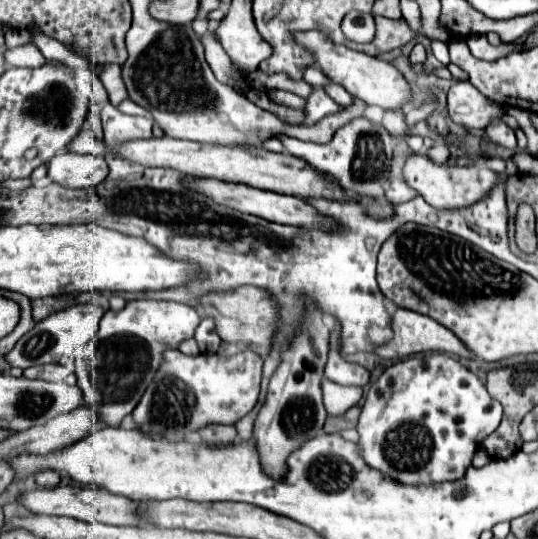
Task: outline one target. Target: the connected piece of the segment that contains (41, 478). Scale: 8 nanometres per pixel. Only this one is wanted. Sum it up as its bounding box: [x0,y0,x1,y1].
[36,471,60,487]

